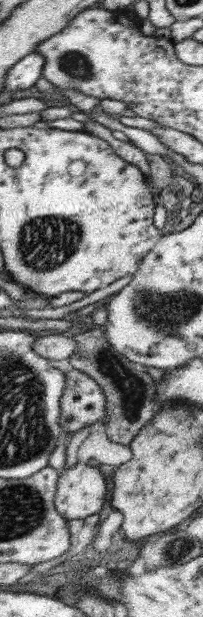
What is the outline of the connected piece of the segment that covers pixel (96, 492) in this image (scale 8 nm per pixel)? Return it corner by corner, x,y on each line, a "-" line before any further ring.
78,462
60,472
56,507
67,520
99,514
105,500
107,480
99,468

